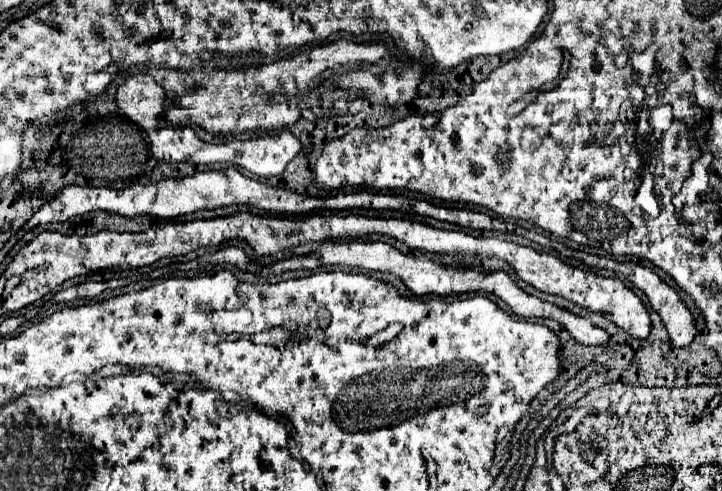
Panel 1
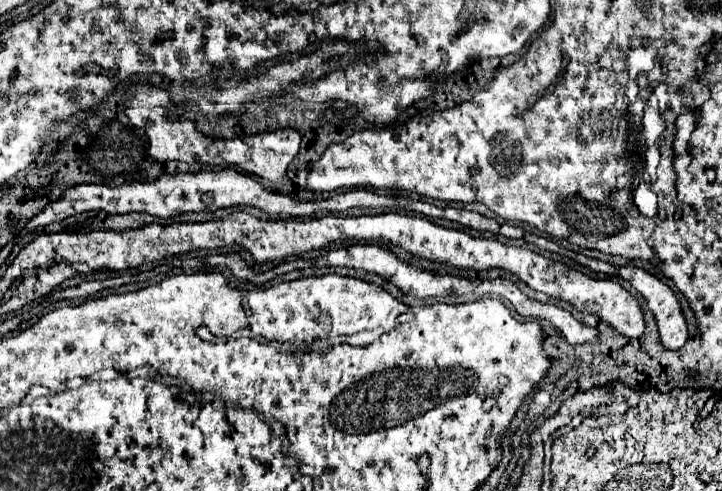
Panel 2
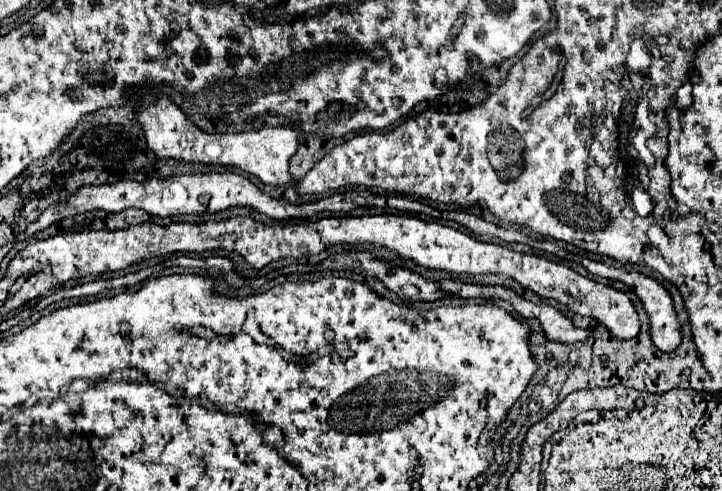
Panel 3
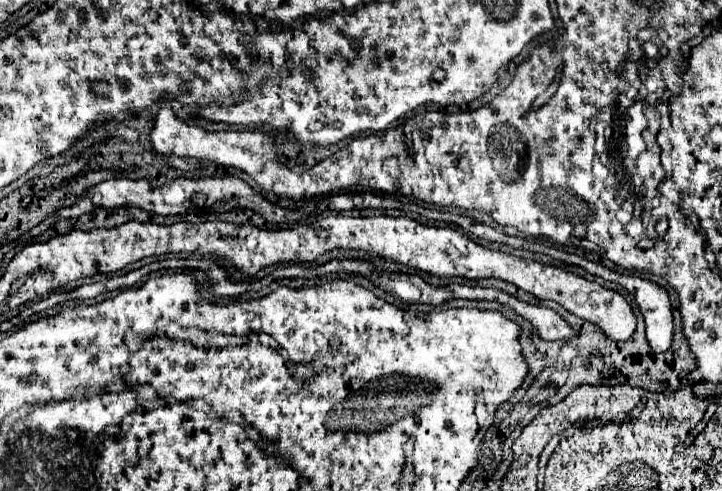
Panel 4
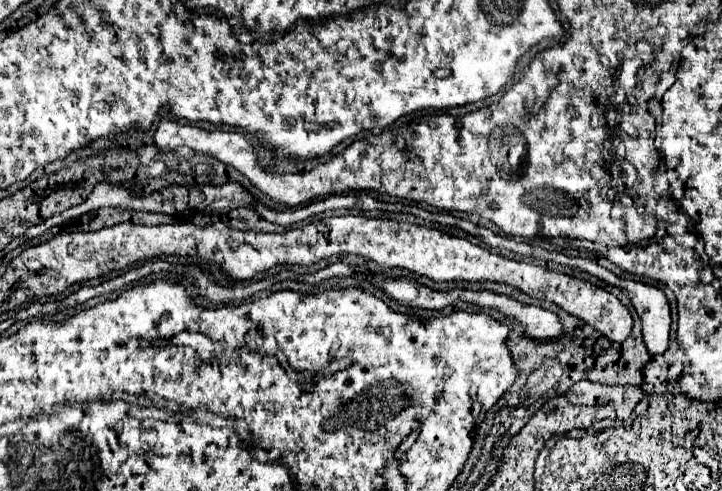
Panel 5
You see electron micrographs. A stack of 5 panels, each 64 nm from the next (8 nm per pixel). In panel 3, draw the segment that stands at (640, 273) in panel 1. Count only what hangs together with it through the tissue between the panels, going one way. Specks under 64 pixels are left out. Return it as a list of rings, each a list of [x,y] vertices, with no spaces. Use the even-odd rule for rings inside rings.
[[[592,262],[588,264],[590,270],[598,276],[604,276],[604,278],[610,278],[610,280],[620,280],[624,282],[642,302],[644,310],[648,312],[648,318],[650,318],[650,338],[654,342],[654,346],[662,352],[670,352],[674,350],[678,344],[680,344],[680,322],[676,318],[676,312],[674,312],[674,302],[672,302],[672,296],[668,294],[668,290],[654,278],[650,276],[644,276],[640,272],[626,272],[626,270],[618,270],[618,268],[610,268],[606,264],[600,264],[600,262]],[[594,266],[594,268],[592,268]]]

